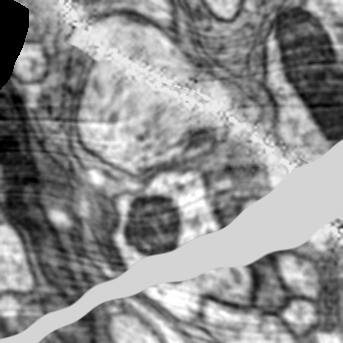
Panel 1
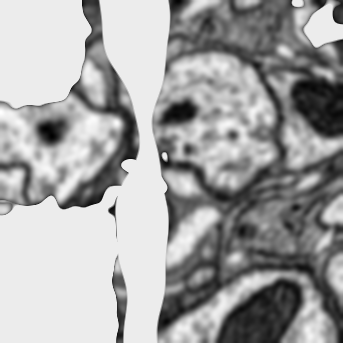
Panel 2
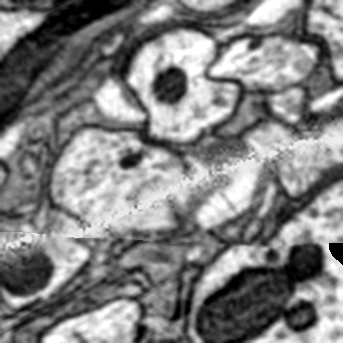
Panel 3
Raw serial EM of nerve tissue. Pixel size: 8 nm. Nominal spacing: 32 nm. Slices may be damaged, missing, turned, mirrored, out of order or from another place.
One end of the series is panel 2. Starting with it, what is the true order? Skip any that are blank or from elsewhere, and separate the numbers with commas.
2, 3, 1

